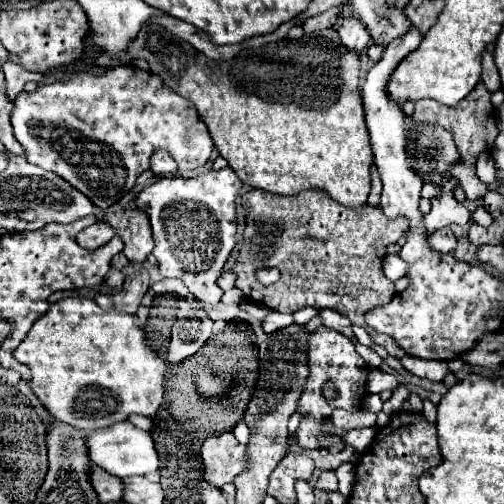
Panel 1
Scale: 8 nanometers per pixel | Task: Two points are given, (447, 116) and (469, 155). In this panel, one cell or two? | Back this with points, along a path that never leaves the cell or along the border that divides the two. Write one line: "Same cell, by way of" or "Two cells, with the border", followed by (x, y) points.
Same cell, by way of (463, 149)

